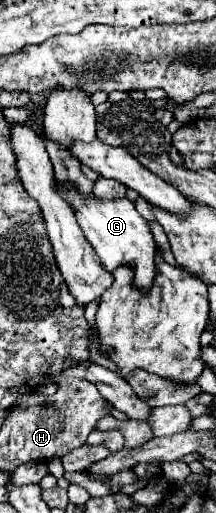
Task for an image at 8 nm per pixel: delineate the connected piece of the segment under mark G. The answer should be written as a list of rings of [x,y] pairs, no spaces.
[[[55,180],[57,192],[63,196],[63,200],[73,208],[75,218],[95,250],[99,264],[107,268],[107,272],[113,272],[119,264],[131,264],[135,268],[135,286],[145,290],[153,284],[155,274],[155,252],[157,244],[153,240],[153,234],[149,230],[147,220],[135,210],[135,204],[127,198],[97,198],[95,194],[83,194],[77,190],[73,182],[61,182]]]

